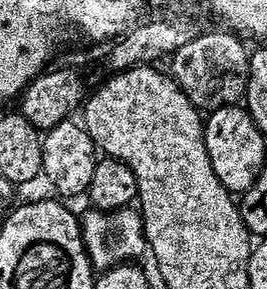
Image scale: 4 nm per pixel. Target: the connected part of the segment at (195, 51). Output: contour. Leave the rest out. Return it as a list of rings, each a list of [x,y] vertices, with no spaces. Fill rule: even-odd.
[[[203,30],[194,40],[176,49],[168,59],[169,74],[180,85],[184,97],[188,97],[188,101],[192,101],[192,105],[202,113],[233,107],[246,97],[250,51],[235,32],[217,30]]]

